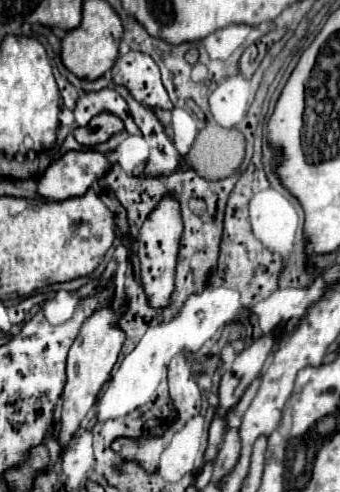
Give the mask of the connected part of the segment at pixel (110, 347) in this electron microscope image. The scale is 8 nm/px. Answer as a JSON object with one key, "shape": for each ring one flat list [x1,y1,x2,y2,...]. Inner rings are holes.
{"shape":[[110,305,110,307,96,311,92,317,88,317,84,321,78,337,74,339,74,343,70,347,68,361,66,361,66,377,68,379,66,379,66,385,62,391,62,429,58,435,58,443,60,443,62,451,72,441,82,419,86,417,90,407,94,405,96,395,100,393,102,385,110,379,110,371,118,359,118,353,120,353,124,337,126,337,124,331,118,329,118,319,124,311,126,311,126,305,120,305,120,307]]}

